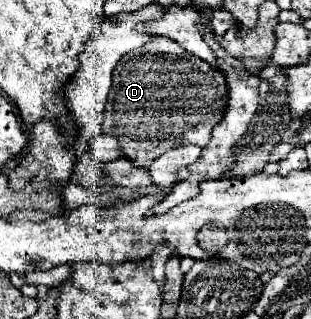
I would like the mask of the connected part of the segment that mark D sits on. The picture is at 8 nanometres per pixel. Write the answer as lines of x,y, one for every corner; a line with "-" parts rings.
156,36
142,50
126,54
112,76
102,134
114,136
126,158
138,168
150,168
160,154
182,144
204,148
210,142
210,132
226,114
228,84
224,74
168,38

